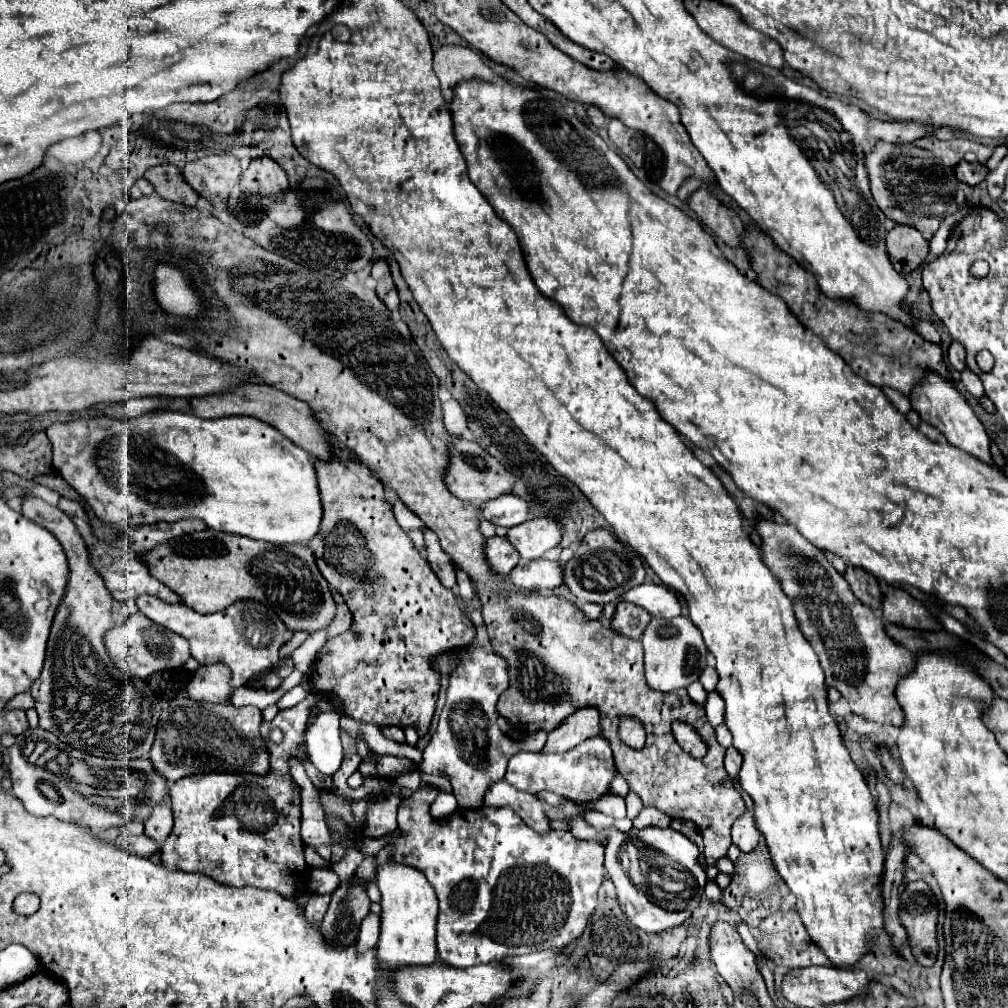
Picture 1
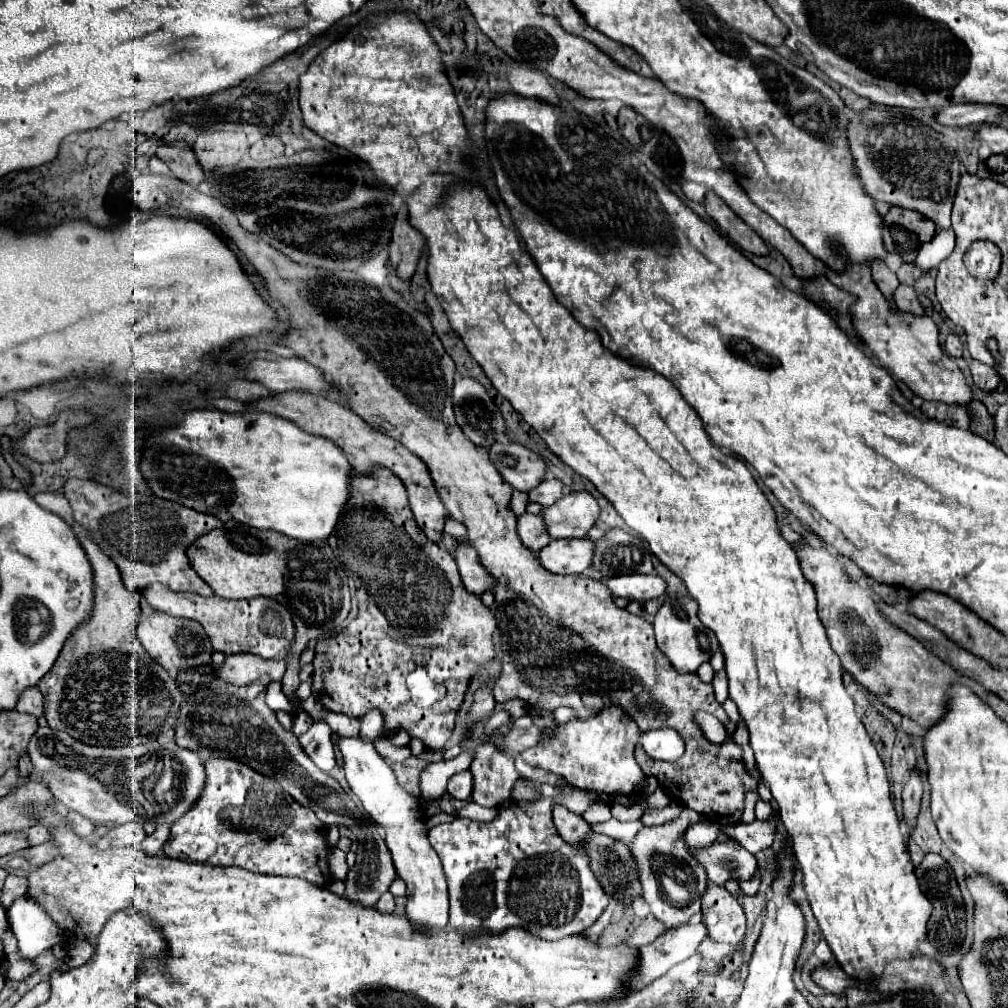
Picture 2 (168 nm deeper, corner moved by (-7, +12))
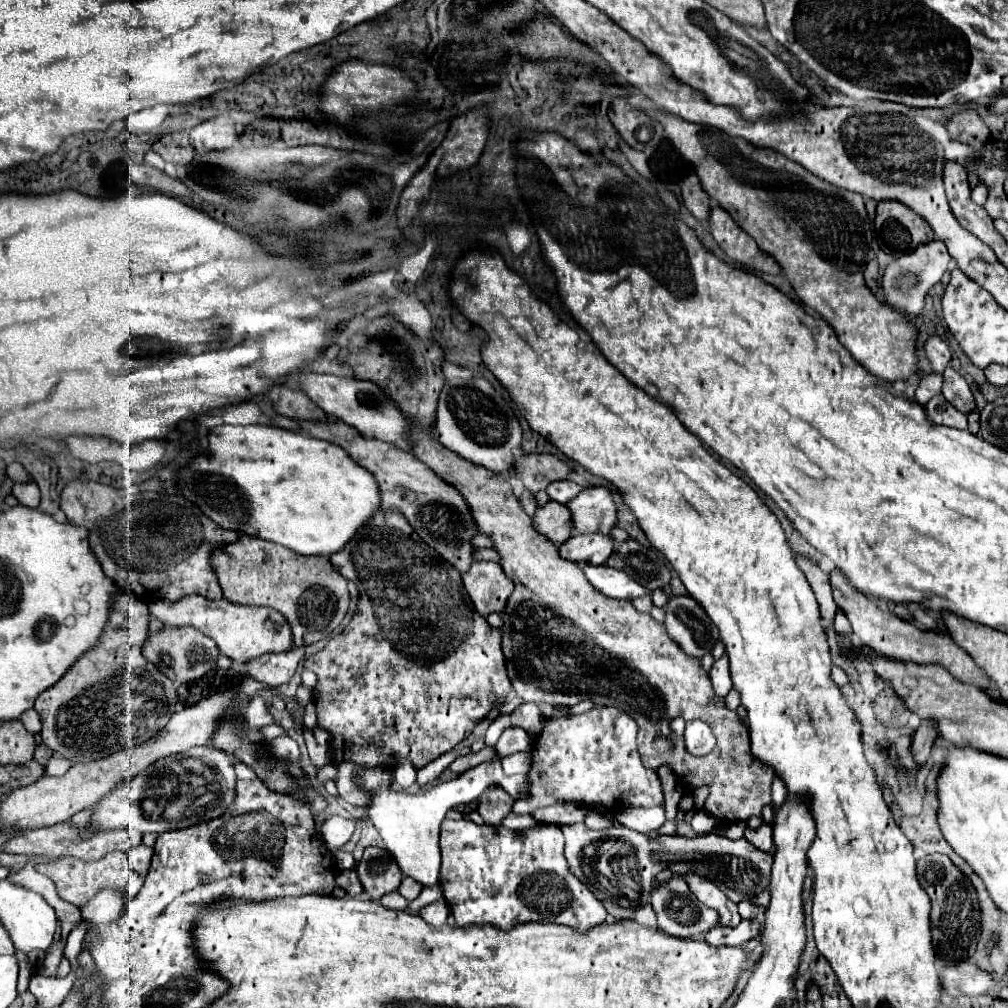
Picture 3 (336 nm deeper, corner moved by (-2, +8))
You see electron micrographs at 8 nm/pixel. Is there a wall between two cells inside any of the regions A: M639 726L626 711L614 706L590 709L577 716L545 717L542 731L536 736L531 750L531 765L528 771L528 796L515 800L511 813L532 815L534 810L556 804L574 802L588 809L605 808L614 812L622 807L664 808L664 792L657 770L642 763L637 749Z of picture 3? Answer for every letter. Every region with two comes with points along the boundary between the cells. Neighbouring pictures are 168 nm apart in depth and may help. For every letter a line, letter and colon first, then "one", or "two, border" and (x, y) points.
A: one

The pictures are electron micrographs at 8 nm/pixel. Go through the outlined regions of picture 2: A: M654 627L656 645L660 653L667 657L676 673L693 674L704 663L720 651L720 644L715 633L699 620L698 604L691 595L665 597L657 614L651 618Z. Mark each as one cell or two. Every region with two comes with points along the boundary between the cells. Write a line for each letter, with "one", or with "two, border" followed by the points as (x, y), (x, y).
A: one

